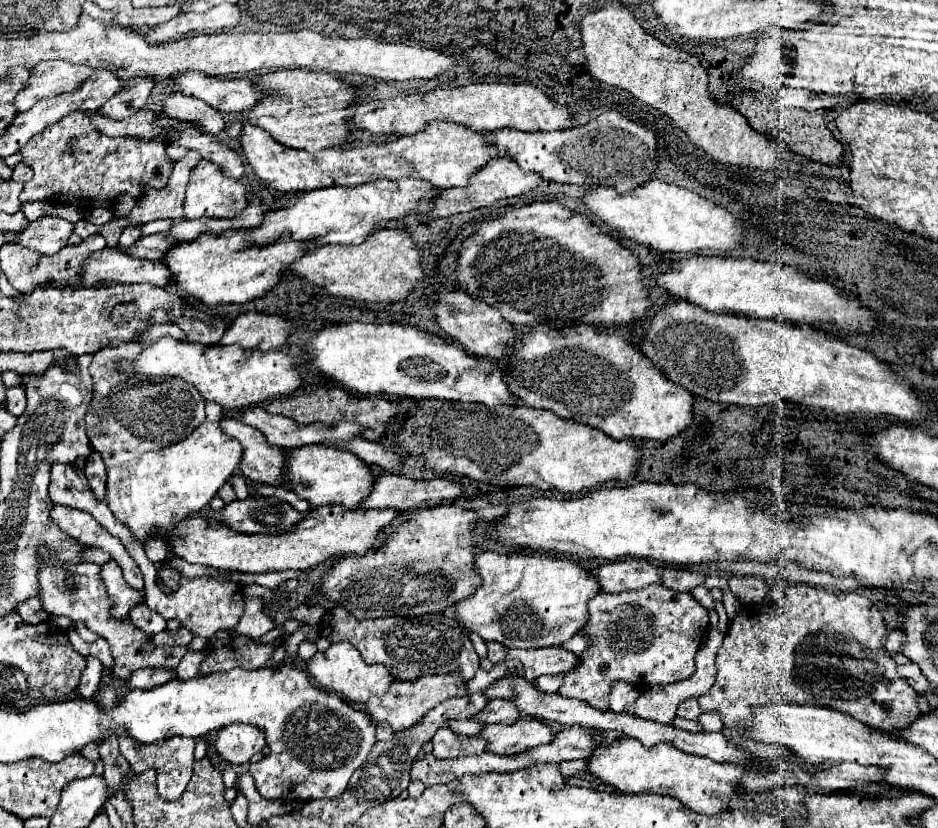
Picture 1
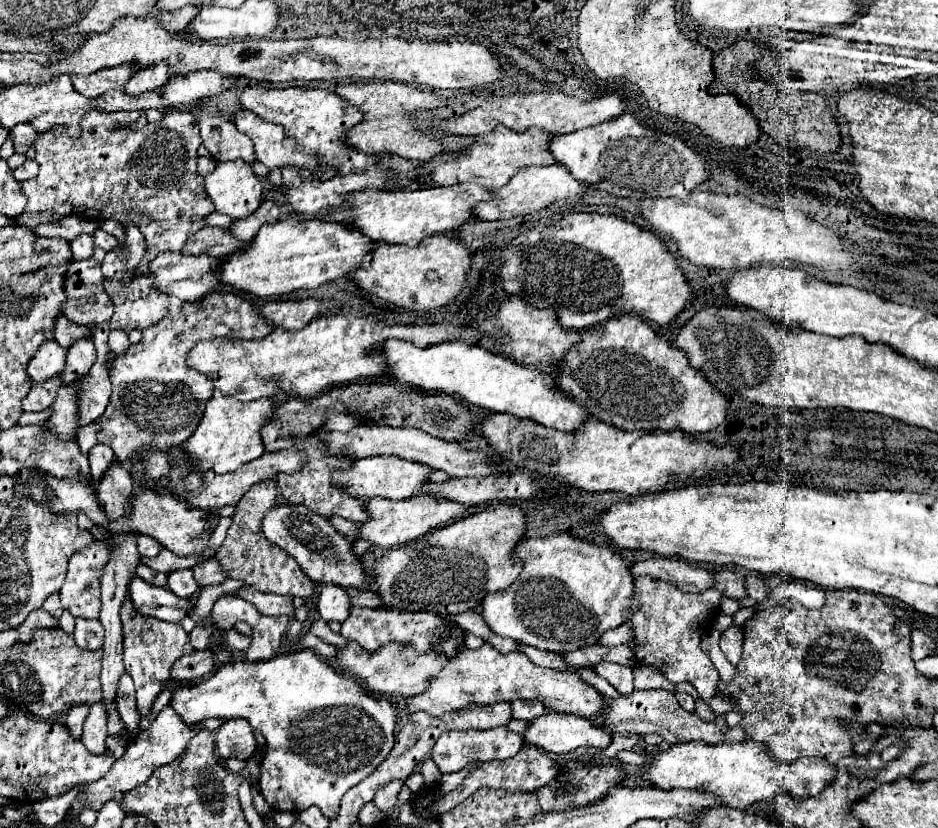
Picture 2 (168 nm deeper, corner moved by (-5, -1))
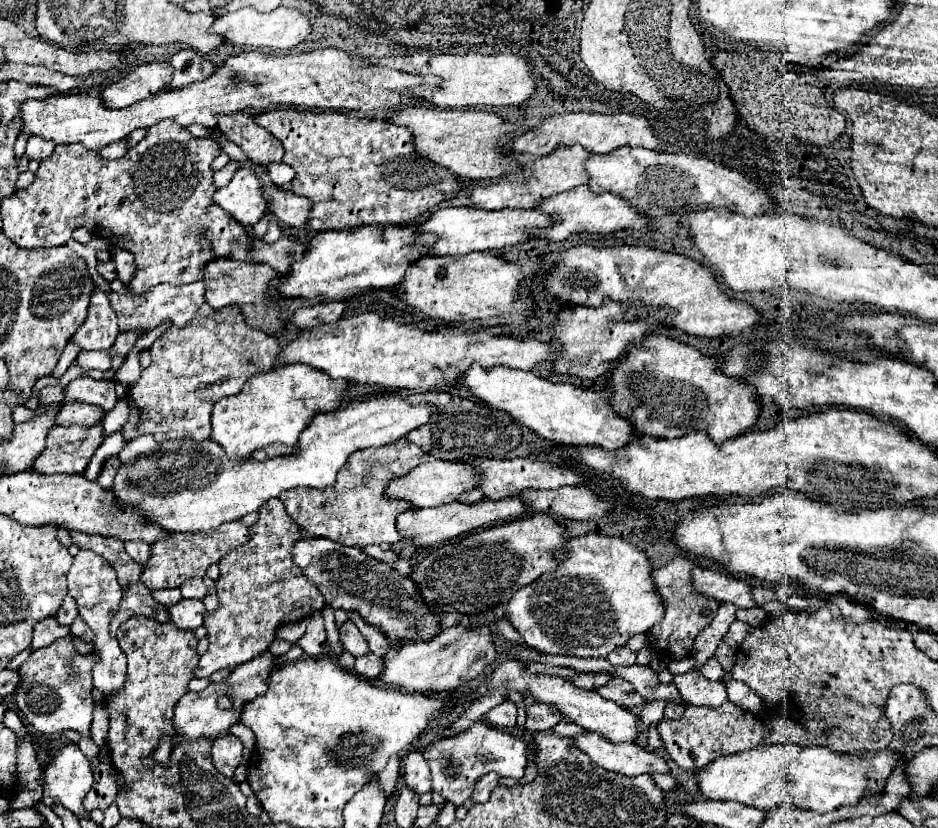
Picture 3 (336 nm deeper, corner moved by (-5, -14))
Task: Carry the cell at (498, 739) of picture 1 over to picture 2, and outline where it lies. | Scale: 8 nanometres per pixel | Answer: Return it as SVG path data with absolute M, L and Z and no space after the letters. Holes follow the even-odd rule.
M546 713L530 725L524 741L548 753L572 753L578 747L606 749L612 735L598 723L570 713Z

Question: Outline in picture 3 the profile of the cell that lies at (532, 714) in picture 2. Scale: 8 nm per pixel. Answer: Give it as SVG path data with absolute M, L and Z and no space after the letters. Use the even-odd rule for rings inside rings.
M532 704L526 708L524 730L528 732L544 732L556 726L562 720L560 712L548 704Z

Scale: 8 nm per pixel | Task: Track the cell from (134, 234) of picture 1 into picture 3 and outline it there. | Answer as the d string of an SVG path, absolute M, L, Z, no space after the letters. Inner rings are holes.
M68 402L62 406L58 412L58 422L60 426L94 426L98 420L104 416L104 410L94 404L84 404L84 402Z

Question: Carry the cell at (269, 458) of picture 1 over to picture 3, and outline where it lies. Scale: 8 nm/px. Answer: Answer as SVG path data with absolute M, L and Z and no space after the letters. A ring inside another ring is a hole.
M406 438L380 448L364 448L354 452L346 464L340 468L334 486L323 490L298 487L282 492L280 500L286 506L288 516L308 532L308 536L322 536L336 540L346 546L364 546L364 544L396 544L402 536L396 530L396 516L408 506L402 500L392 500L384 496L384 484L390 476L404 476L416 464L424 452L410 444Z

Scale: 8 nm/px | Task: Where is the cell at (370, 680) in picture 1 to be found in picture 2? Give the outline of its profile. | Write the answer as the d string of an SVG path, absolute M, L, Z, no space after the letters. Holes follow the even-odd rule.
M348 643L346 649L340 649L336 659L338 659L338 665L342 669L348 669L350 675L358 677L368 691L376 695L388 695L388 697L420 695L424 689L428 689L428 681L438 675L444 663L450 661L440 651L418 653L412 645L400 645L400 643L388 643L380 647L380 651L374 651L374 653L360 649L358 643Z

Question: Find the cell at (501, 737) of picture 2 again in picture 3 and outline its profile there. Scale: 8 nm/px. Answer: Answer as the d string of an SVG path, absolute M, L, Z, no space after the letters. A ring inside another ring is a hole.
M476 722L468 730L456 734L454 738L442 738L428 746L424 758L432 772L432 788L444 800L460 806L464 804L464 800L470 798L476 780L480 780L480 776L488 772L498 772L500 776L510 776L518 780L524 774L524 764L528 762L526 752L528 748L520 738Z

